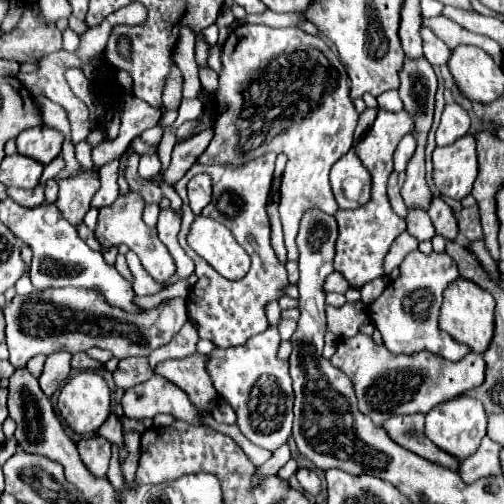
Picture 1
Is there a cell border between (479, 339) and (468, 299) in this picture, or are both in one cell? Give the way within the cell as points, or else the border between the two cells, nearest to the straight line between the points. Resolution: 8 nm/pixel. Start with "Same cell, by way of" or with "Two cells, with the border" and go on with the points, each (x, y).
Same cell, by way of (474, 305)

